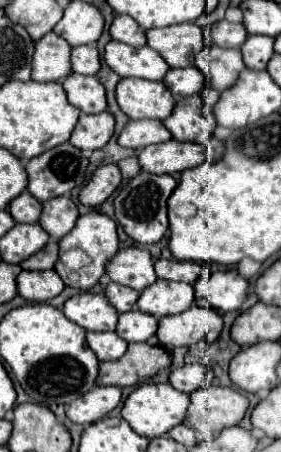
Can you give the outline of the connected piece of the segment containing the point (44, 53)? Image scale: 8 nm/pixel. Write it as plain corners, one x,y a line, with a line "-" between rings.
55,32
45,34
35,44
33,54
33,80
59,82
71,74
71,46

